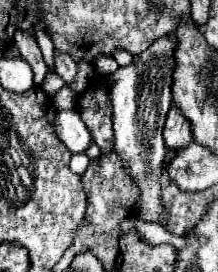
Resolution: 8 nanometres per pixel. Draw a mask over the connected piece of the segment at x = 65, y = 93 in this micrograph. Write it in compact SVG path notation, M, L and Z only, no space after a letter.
M66 85L54 95L54 105L56 109L76 109L76 93Z

